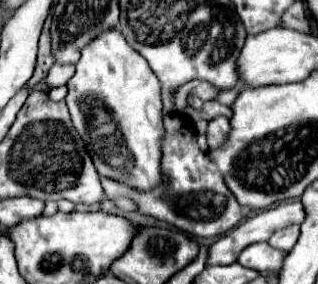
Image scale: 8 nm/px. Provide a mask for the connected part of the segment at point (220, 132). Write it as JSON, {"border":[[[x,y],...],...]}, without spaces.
{"border":[[[217,117],[209,123],[207,127],[207,143],[209,143],[209,149],[217,149],[225,143],[225,139],[229,137],[229,131],[231,131],[231,123],[227,117]]]}

